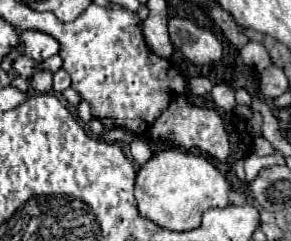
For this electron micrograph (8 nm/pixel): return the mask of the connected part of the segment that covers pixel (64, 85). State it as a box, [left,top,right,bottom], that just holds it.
[52,68,71,92]

